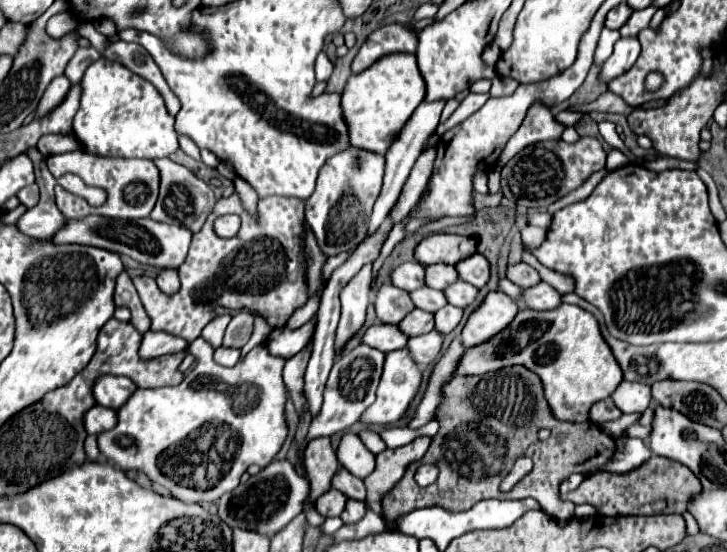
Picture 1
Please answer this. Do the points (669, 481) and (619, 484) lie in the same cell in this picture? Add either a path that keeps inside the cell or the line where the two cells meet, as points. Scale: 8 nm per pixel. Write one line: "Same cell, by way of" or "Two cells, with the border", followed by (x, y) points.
Same cell, by way of (644, 489)

